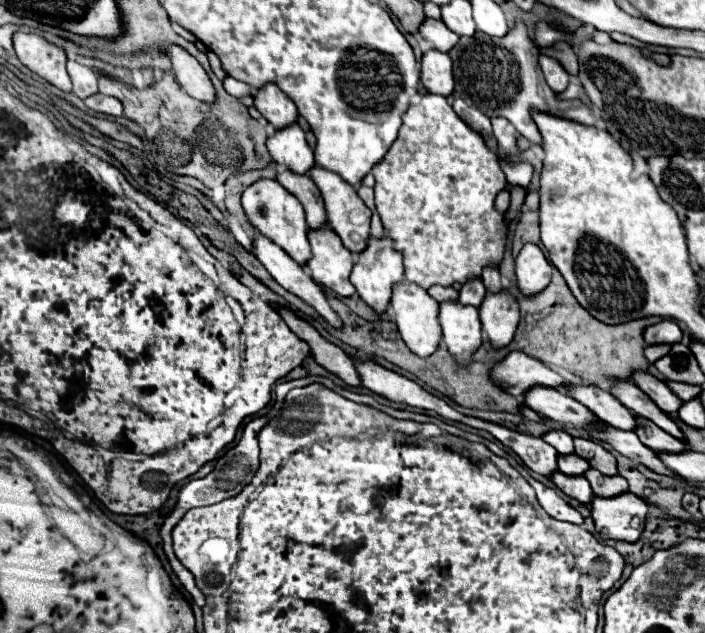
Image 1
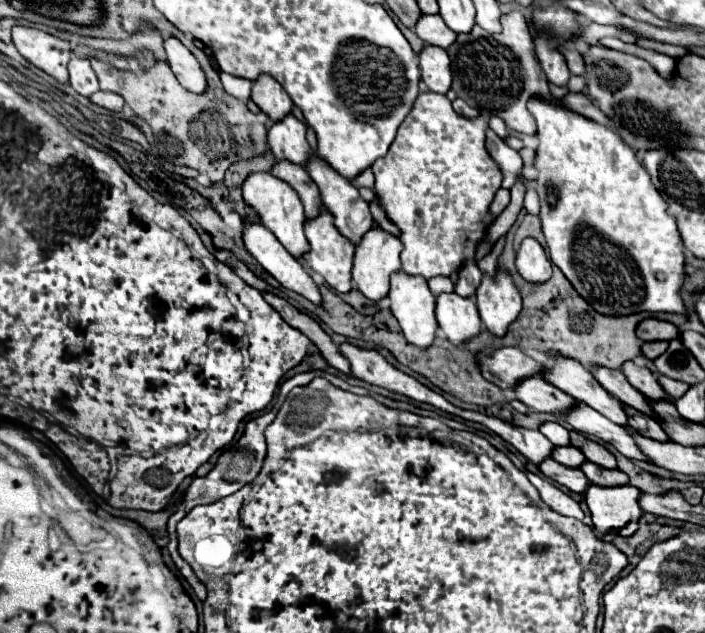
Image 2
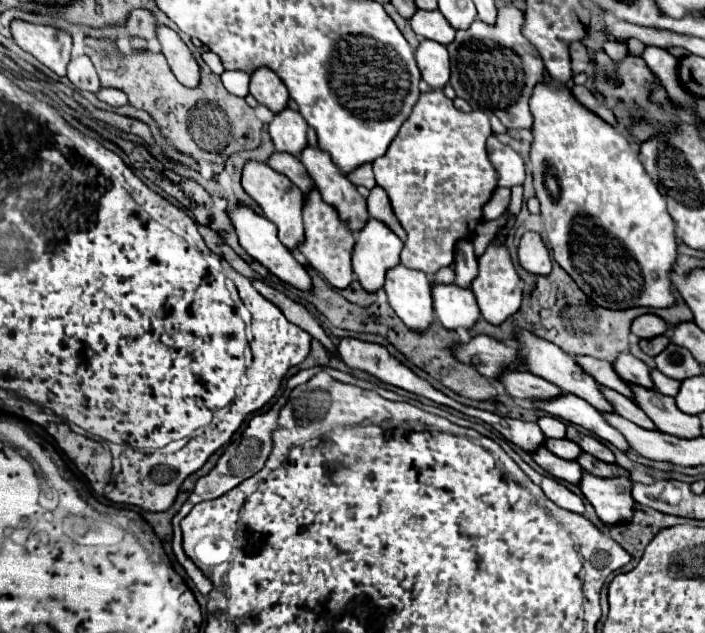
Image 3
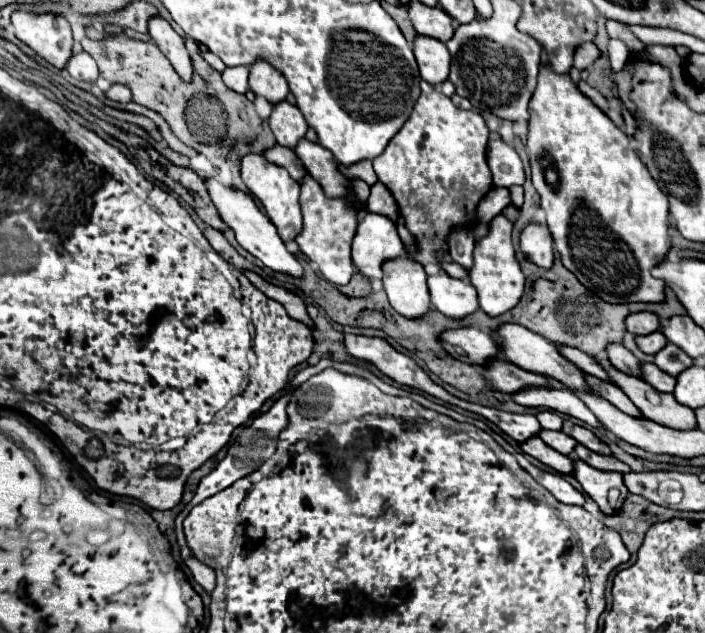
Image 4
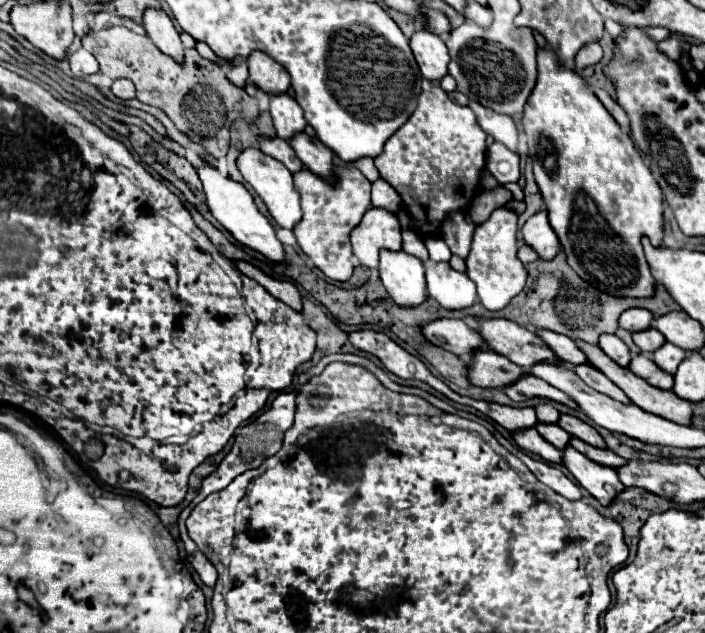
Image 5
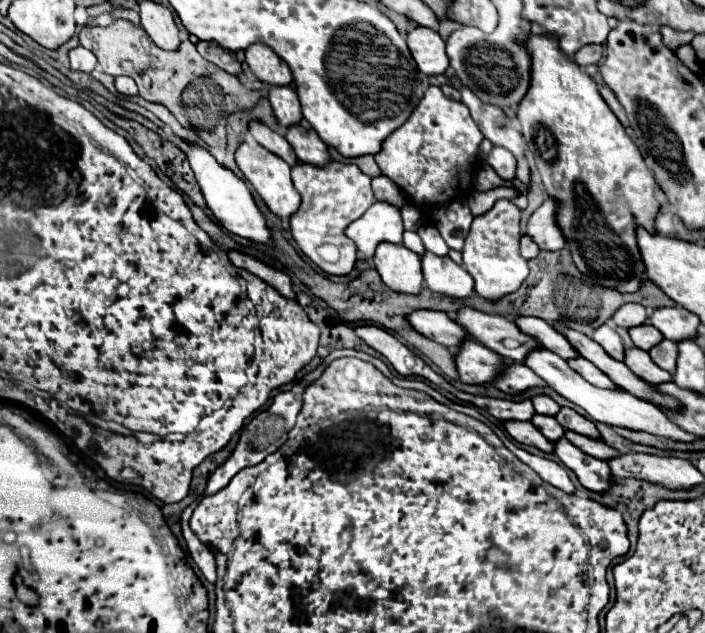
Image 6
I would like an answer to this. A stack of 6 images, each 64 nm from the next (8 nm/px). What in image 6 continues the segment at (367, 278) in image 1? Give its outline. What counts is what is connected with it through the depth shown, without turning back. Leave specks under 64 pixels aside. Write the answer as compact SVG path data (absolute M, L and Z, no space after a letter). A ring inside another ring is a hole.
M386 202L372 204L362 218L346 228L350 240L354 240L360 258L372 260L376 246L382 242L402 244L402 216L396 206Z

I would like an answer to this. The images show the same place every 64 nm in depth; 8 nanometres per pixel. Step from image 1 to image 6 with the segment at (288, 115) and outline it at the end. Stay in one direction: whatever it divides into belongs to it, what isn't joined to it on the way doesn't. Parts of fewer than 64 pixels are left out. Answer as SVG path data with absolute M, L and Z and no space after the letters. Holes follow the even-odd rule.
M252 44L246 50L246 64L256 80L270 86L288 86L292 82L290 68L264 44Z

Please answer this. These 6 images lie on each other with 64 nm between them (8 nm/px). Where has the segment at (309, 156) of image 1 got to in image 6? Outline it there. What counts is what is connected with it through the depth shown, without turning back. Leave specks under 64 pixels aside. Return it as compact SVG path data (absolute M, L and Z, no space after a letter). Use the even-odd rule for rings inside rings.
M272 86L268 100L270 100L274 116L282 128L290 128L290 126L296 126L302 122L300 100L290 86Z

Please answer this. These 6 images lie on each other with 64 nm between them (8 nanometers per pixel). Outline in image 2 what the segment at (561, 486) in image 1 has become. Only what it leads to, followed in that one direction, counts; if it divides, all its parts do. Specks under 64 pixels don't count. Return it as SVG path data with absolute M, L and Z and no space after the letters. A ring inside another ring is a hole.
M552 458L544 460L544 464L540 464L540 470L544 476L566 486L570 492L576 492L582 496L584 496L584 488L588 488L588 484L590 484L588 478L580 472L580 468L564 468L562 464L556 464L556 460L552 460Z

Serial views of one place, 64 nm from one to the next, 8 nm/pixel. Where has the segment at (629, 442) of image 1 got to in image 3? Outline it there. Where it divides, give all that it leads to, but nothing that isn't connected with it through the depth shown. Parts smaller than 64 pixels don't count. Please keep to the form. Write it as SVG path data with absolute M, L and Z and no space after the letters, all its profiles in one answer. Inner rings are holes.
M562 394L550 402L534 402L536 408L548 412L550 416L556 416L564 422L570 422L570 424L576 424L592 434L596 434L598 438L614 444L618 450L622 452L628 452L630 450L630 444L628 440L616 430L612 428L608 422L604 422L602 414L596 412L596 408L592 408L588 402L576 398L576 396L570 396L570 394Z

